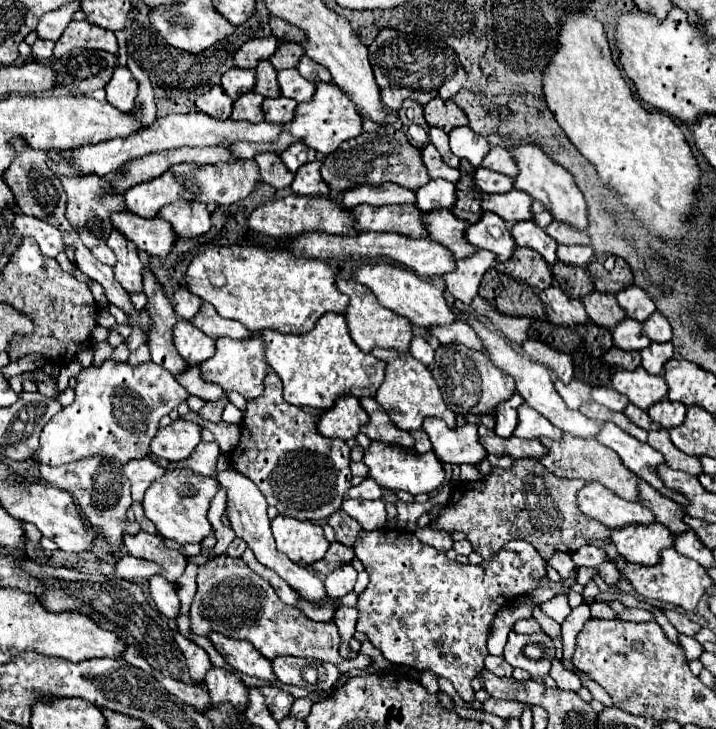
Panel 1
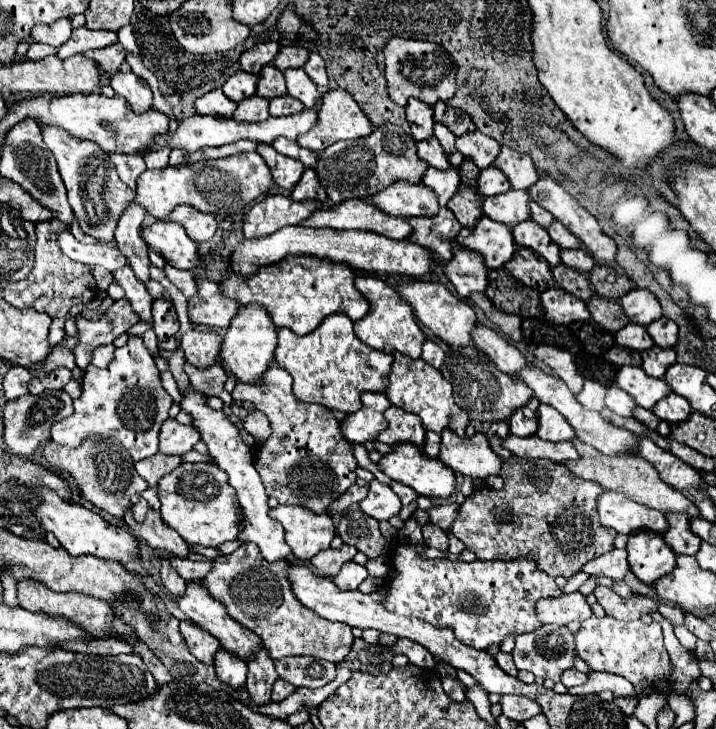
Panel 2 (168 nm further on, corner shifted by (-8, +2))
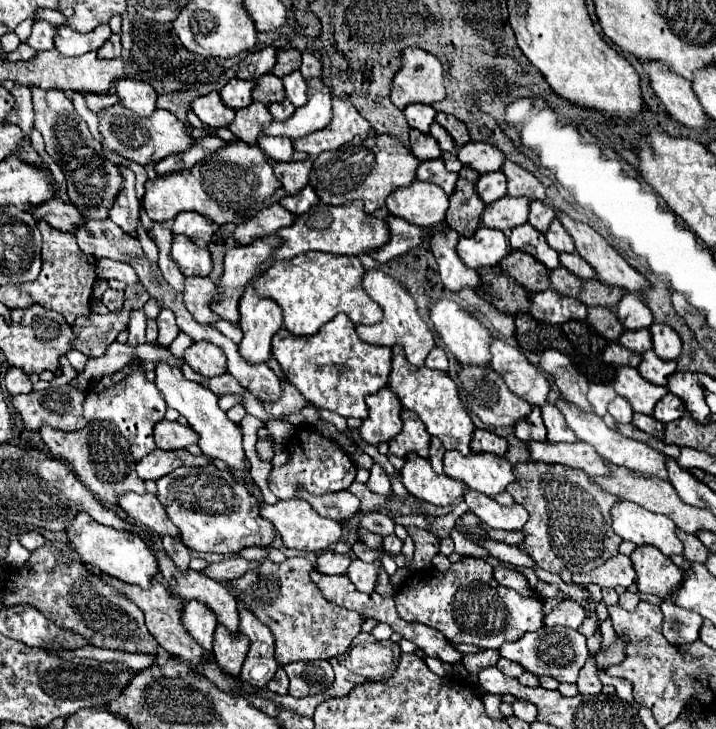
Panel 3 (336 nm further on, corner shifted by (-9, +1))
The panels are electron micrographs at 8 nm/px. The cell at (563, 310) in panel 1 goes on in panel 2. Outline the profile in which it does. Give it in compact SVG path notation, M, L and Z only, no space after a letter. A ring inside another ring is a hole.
M551 287L541 293L541 307L549 323L567 325L573 321L589 321L591 313L587 311L585 301L565 293L559 287Z

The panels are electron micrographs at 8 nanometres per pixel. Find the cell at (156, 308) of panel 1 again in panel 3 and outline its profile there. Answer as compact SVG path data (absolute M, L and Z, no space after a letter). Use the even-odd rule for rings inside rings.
M162 308L156 320L158 320L158 340L156 340L156 342L158 342L160 346L170 346L172 340L174 340L174 338L178 336L178 332L180 332L180 328L176 326L174 314L172 314L170 310Z

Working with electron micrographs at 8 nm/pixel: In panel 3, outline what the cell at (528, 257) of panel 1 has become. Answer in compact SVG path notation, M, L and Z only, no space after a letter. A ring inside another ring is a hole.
M510 252L502 262L500 268L510 274L518 284L522 284L528 292L542 292L546 288L550 288L550 280L548 280L548 268L542 266L542 262L538 262L536 258L532 258L526 252Z

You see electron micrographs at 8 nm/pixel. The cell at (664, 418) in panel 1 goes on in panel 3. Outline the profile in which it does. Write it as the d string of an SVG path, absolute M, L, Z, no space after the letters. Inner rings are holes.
M666 394L654 408L654 418L658 418L660 422L668 424L668 422L674 422L678 418L682 418L686 414L686 408L684 408L684 402L678 400L674 394Z

